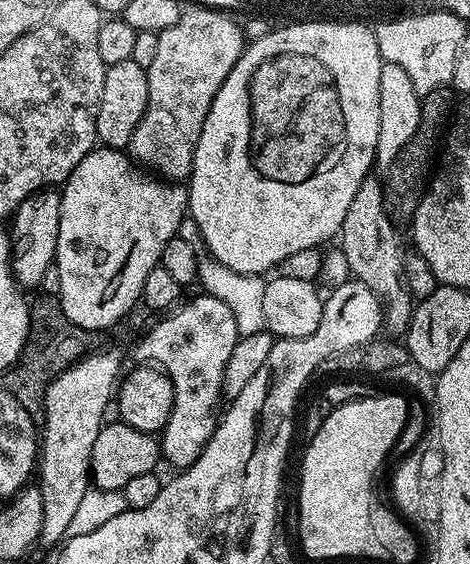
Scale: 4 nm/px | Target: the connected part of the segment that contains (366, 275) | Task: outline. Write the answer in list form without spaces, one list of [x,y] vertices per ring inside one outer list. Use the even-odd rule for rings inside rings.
[[[367,175],[357,189],[342,221],[338,241],[341,242],[340,249],[346,256],[351,275],[383,299],[383,323],[387,331],[402,334],[410,325],[414,299],[404,281],[404,251],[396,234],[397,227],[386,211],[384,186],[381,179],[375,176]]]

